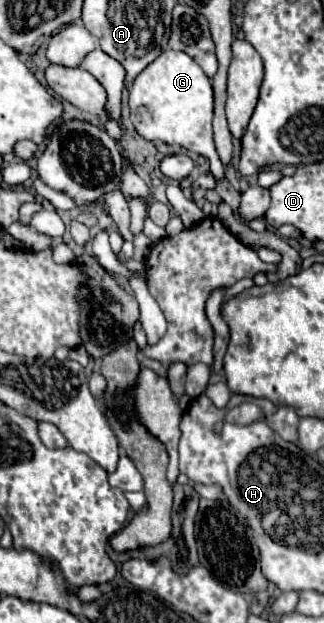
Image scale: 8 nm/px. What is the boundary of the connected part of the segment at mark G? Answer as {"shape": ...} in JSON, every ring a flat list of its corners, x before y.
{"shape":[[163,50,155,62,151,62,129,88,131,122,145,140,159,140,165,144,177,144,191,154,201,154,211,162,211,174,223,178,223,164,213,142,213,88,211,80,199,68,199,64,185,52]]}

